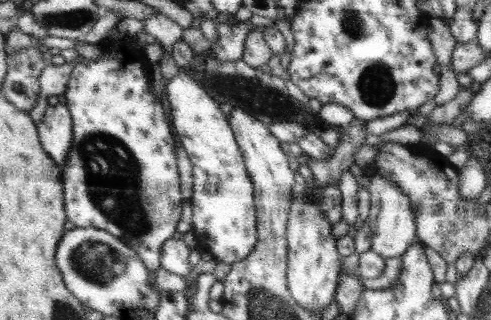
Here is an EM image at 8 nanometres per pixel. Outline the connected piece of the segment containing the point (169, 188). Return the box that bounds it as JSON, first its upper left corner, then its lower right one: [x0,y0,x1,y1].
[64,35,184,272]

